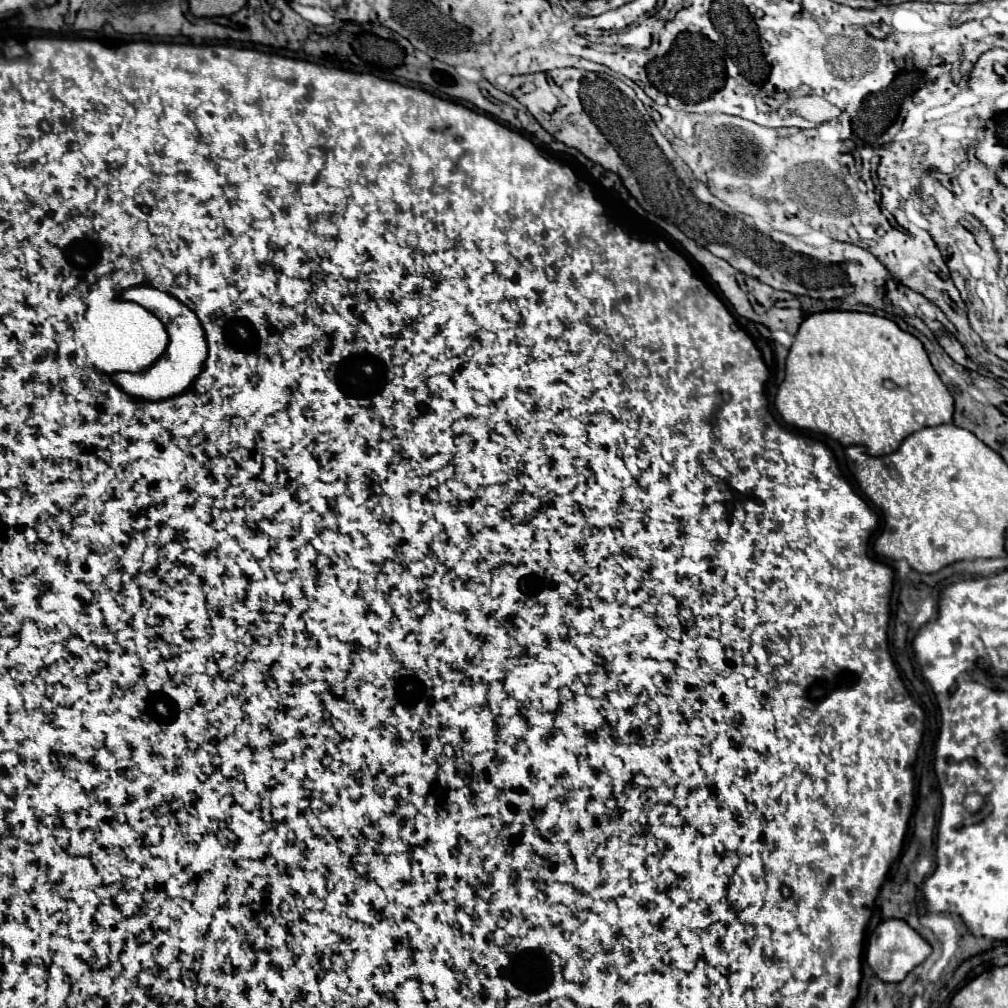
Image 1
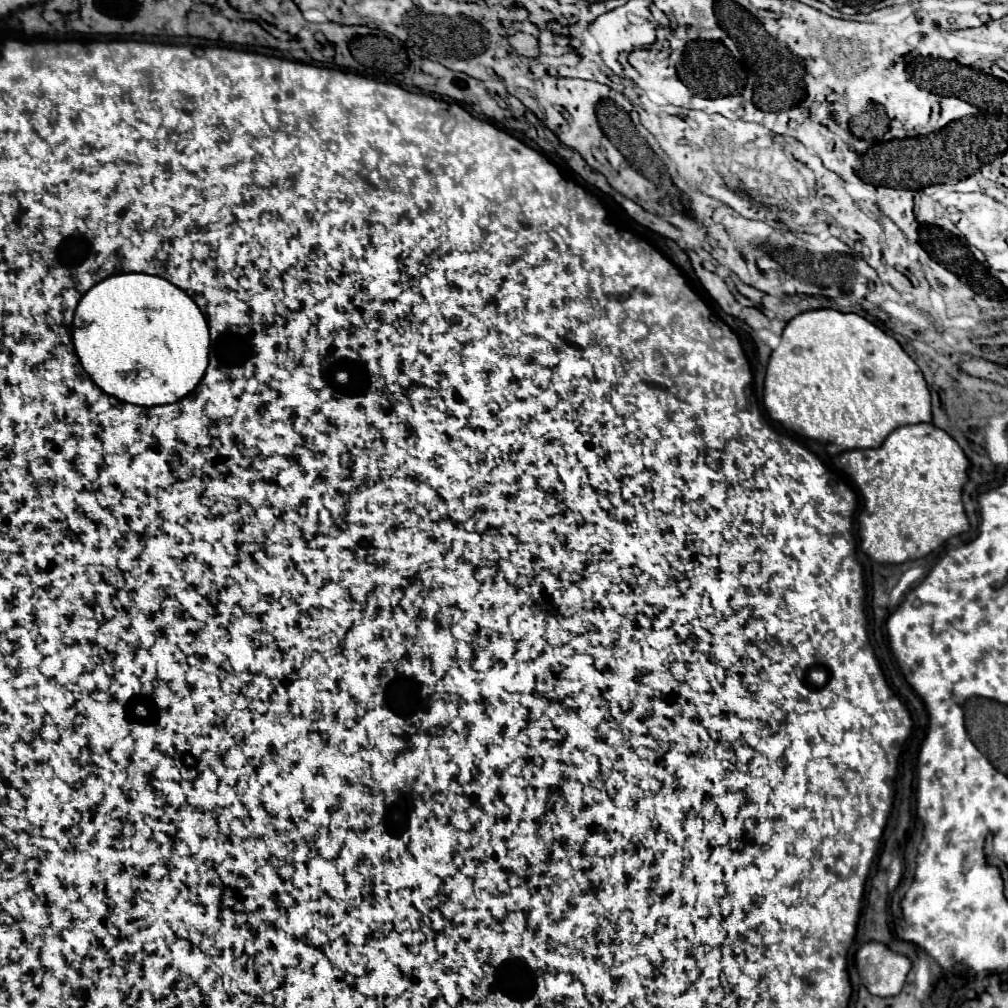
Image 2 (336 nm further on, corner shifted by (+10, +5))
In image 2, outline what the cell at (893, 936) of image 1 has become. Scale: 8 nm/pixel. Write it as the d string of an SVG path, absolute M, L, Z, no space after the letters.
M867 942L855 954L855 964L863 986L881 998L897 996L905 984L911 960L891 952L885 944Z

